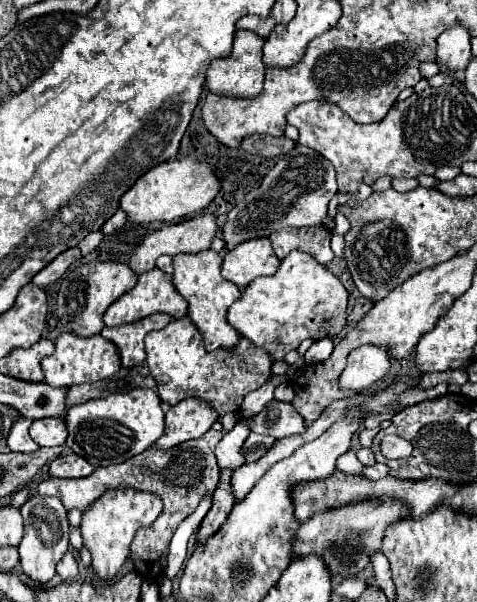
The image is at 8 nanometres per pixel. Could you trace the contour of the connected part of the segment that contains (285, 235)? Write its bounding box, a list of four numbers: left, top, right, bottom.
[269,225,333,265]

